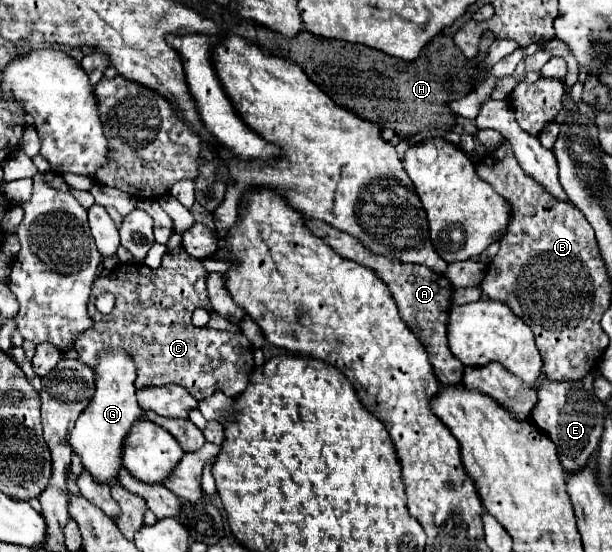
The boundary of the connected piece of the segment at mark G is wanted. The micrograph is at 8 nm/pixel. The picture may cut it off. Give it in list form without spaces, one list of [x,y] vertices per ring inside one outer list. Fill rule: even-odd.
[[[107,348],[105,352],[101,352],[101,356],[97,356],[97,366],[93,368],[93,372],[95,394],[71,432],[71,448],[81,456],[85,470],[89,470],[89,474],[99,484],[107,484],[117,476],[121,468],[121,452],[127,432],[141,418],[141,408],[135,398],[137,368],[133,364],[133,358],[125,354],[125,350]]]

